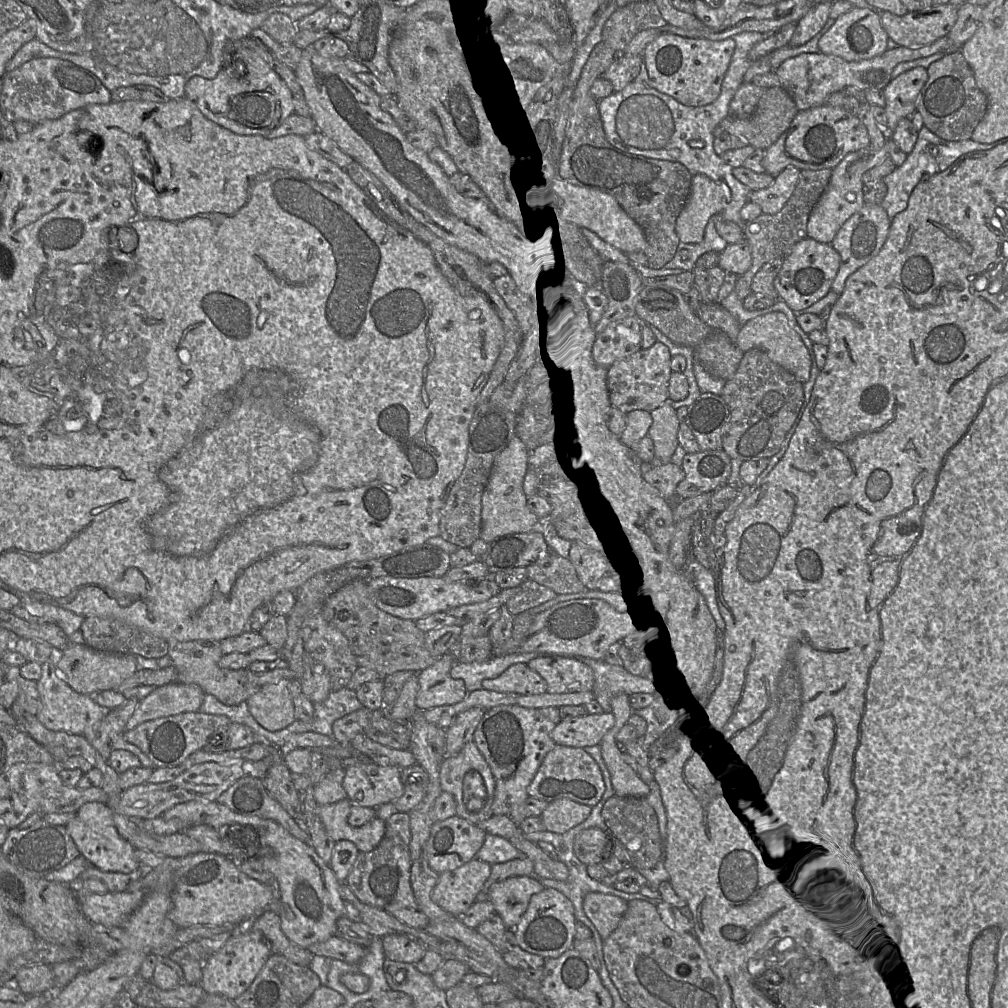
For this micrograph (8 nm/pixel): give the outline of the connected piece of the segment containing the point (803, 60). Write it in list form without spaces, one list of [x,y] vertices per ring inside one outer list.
[[[945,36],[923,47],[896,46],[873,58],[858,61],[846,61],[821,52],[802,53],[785,60],[776,70],[772,71],[775,71],[779,77],[780,86],[790,94],[798,110],[803,111],[823,105],[829,94],[843,91],[846,87],[855,87],[862,91],[883,90],[891,80],[894,67],[899,63],[928,57],[938,52],[947,53],[955,50],[959,49],[950,49],[950,41]]]

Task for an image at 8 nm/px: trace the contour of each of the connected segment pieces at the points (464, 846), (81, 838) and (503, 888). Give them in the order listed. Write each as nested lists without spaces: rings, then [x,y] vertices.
[[[457,815],[434,822],[426,843],[429,866],[438,874],[461,867],[476,858],[486,834]]]
[[[101,802],[85,803],[65,828],[77,846],[80,855],[90,865],[102,871],[121,873],[132,873],[141,866],[134,856],[135,848],[119,835],[114,824],[113,811],[106,804]]]
[[[514,876],[493,884],[486,898],[493,904],[495,913],[503,920],[508,930],[514,930],[521,917],[526,912],[530,899],[533,895],[545,889],[535,877]]]

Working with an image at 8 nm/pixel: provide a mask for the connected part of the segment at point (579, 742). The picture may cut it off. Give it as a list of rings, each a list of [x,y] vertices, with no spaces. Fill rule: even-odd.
[[[612,712],[567,716],[550,733],[556,745],[584,748],[599,745],[603,736],[615,724]]]

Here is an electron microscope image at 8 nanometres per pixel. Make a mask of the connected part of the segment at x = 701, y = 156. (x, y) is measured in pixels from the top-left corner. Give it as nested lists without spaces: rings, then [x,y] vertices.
[[[742,32],[732,37],[736,47],[731,58],[729,68],[722,82],[721,92],[718,98],[710,104],[700,107],[686,106],[675,100],[673,97],[661,93],[649,85],[649,76],[646,65],[641,63],[638,76],[629,83],[623,90],[613,92],[610,96],[601,99],[598,102],[598,108],[603,123],[605,137],[607,141],[615,148],[644,156],[648,158],[679,162],[684,165],[690,174],[704,174],[719,185],[719,182],[725,182],[731,191],[731,201],[725,204],[721,214],[724,219],[735,222],[743,226],[744,223],[740,211],[742,207],[750,201],[751,190],[748,186],[741,183],[733,176],[733,168],[727,165],[714,151],[713,142],[716,136],[716,129],[721,121],[730,116],[730,102],[738,88],[743,83],[744,74],[754,61],[750,61],[750,51],[753,46],[762,39],[762,33]]]

